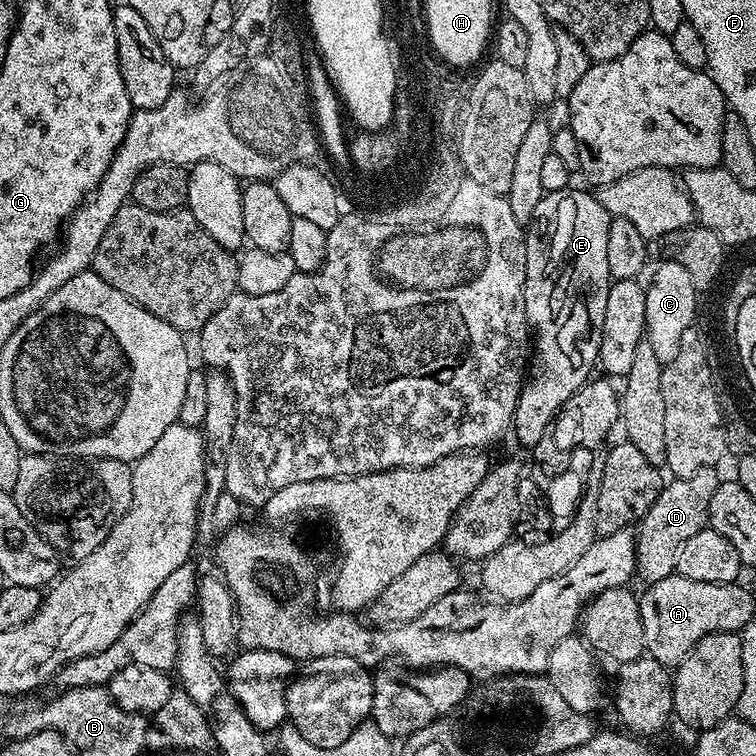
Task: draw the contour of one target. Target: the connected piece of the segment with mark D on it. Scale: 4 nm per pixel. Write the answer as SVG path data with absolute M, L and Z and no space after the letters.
M715 467L703 468L690 478L669 479L660 489L654 506L650 506L647 514L639 520L638 527L635 529L636 576L644 579L645 585L673 575L682 542L694 538L694 534L708 527L710 498L714 498L714 490L721 481L721 477L716 476L716 471Z

